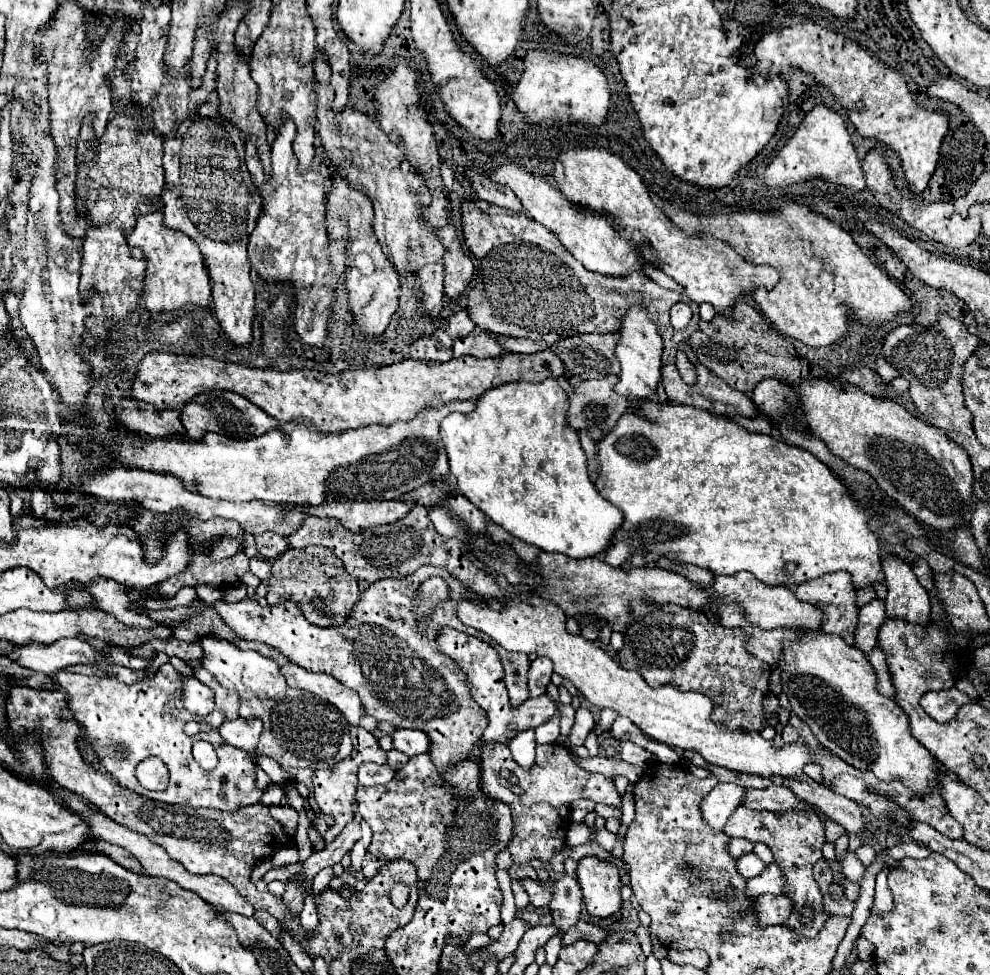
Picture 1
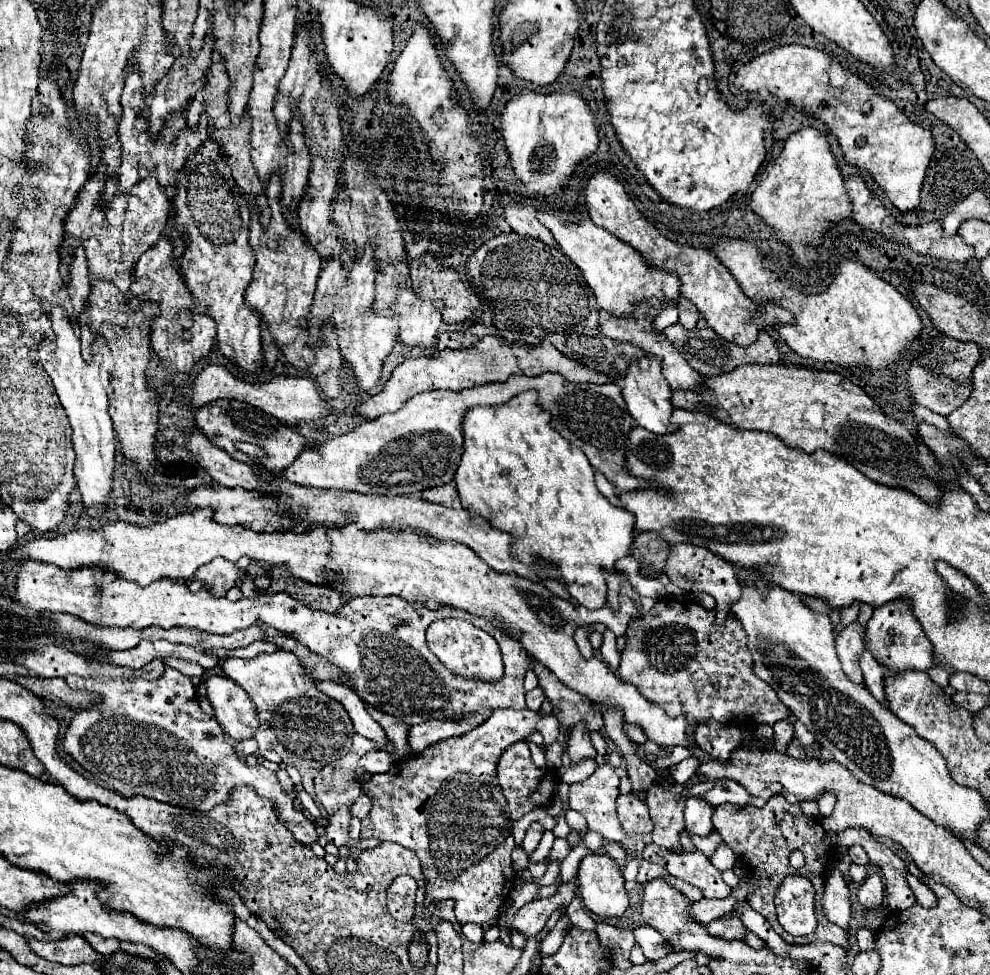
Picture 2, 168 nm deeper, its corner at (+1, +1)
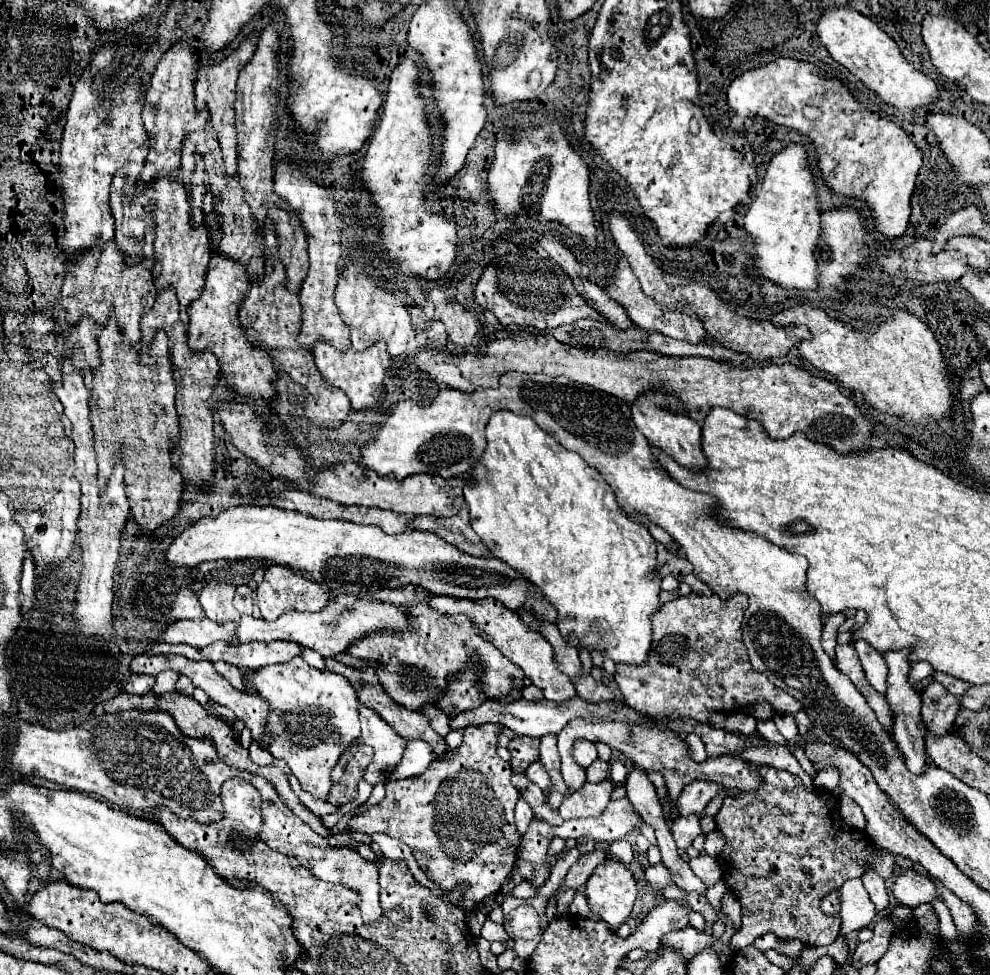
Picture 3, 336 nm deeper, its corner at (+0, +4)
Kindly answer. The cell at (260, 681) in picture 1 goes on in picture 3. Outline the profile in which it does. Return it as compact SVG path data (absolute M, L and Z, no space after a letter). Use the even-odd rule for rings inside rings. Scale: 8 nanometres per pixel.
M300 656L286 664L254 670L250 674L248 688L270 704L262 746L266 746L274 758L286 760L302 790L318 800L327 801L332 788L332 766L360 736L356 690L344 676L328 670L316 670Z

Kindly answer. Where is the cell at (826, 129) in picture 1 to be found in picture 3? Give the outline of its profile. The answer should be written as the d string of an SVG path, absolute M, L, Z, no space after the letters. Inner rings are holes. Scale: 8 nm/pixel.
M788 144L768 164L760 194L744 218L746 232L756 242L756 274L784 288L816 290L818 286L818 238L822 236L820 200L814 174L808 164L808 150L802 144Z

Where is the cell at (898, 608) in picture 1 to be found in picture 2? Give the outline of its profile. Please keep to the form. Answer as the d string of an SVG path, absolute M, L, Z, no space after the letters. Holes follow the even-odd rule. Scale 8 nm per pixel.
M891 601L875 609L865 629L865 647L881 665L891 671L889 675L897 675L909 669L927 671L933 665L933 645L925 637L919 621L913 619L911 607L905 601Z

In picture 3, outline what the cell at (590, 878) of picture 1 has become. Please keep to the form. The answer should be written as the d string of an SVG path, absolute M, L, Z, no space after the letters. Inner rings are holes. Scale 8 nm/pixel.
M606 858L586 882L586 898L592 912L596 912L610 930L616 932L630 916L636 900L636 882L632 872L614 858Z

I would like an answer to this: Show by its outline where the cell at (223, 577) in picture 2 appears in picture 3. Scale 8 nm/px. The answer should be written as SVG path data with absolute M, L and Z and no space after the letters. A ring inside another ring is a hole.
M220 578L206 580L198 596L206 618L214 622L228 622L228 620L238 622L240 614L232 604L234 592L236 592L236 586L230 582L224 582Z

